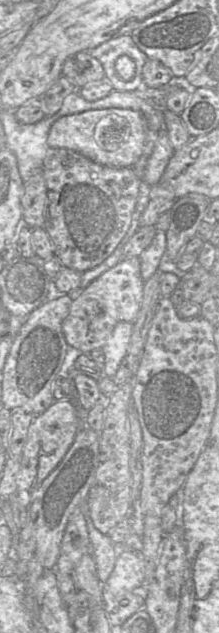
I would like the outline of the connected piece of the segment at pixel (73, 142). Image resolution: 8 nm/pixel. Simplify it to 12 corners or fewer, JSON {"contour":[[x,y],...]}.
{"contour":[[95,109],[56,120],[50,148],[103,166],[132,167],[143,114]]}

